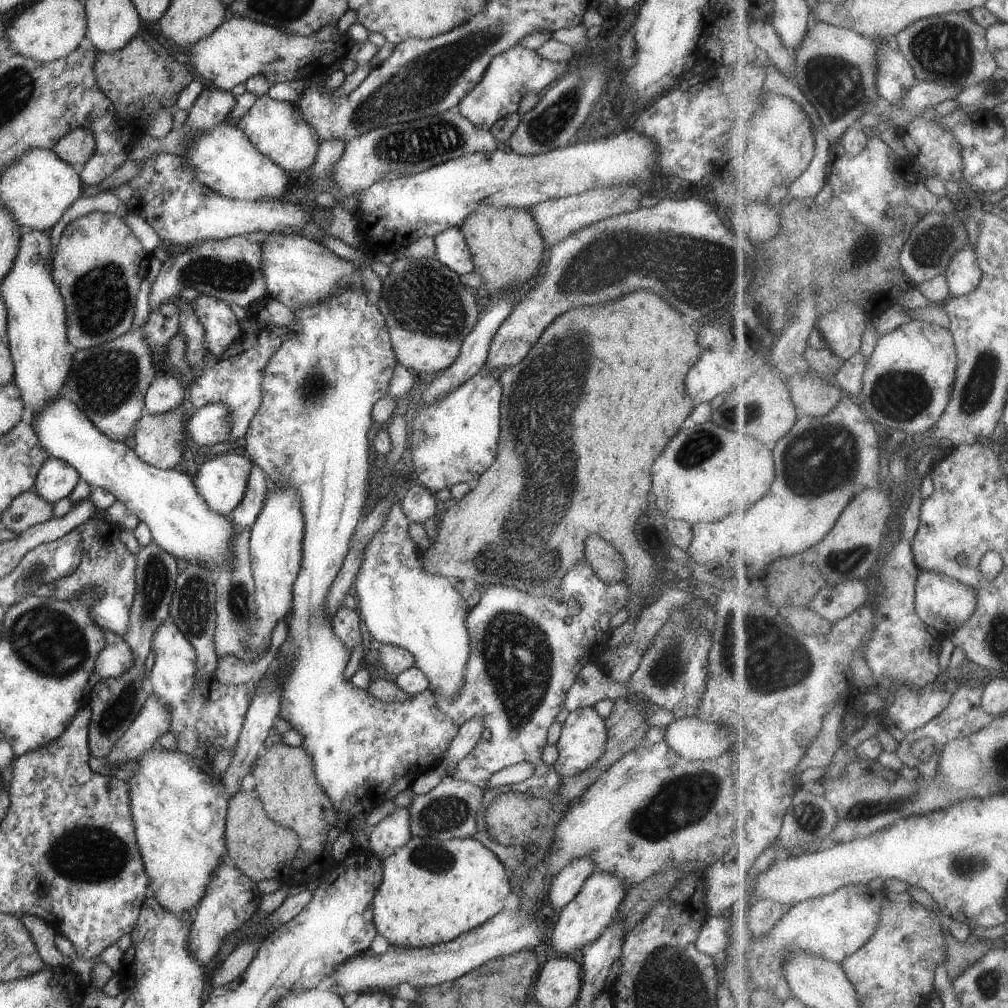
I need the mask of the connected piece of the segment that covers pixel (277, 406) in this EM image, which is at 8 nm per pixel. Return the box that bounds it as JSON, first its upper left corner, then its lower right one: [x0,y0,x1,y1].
[244,288,459,844]

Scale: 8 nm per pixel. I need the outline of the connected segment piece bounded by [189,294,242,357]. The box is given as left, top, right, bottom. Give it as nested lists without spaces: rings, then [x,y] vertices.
[[[201,294],[189,304],[204,327],[205,345],[210,354],[219,357],[242,336],[238,319],[227,302]]]

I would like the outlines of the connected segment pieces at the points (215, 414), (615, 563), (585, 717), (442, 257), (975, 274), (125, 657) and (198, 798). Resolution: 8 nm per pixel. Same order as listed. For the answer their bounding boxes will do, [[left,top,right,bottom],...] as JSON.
[[186,403,231,449],[584,536,627,584],[553,706,607,777],[434,227,473,275],[946,242,985,297],[95,640,133,679],[129,747,231,916]]

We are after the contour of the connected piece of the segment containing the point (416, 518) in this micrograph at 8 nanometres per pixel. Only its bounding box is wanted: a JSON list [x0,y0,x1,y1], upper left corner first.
[401,482,438,524]

